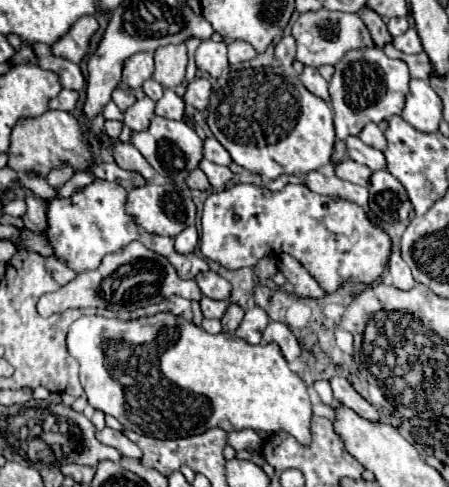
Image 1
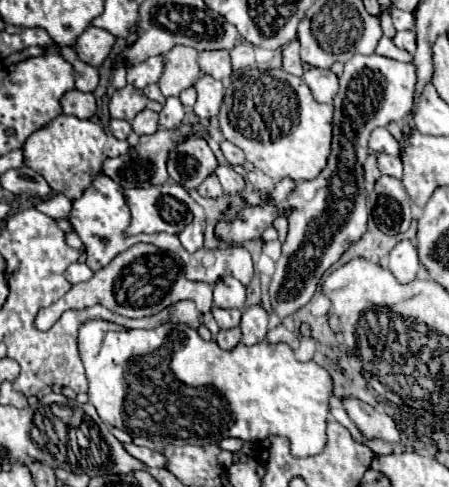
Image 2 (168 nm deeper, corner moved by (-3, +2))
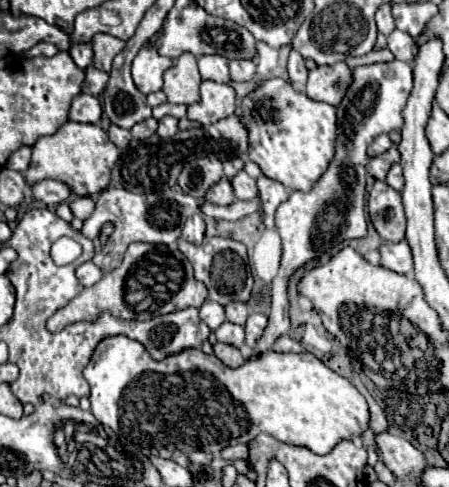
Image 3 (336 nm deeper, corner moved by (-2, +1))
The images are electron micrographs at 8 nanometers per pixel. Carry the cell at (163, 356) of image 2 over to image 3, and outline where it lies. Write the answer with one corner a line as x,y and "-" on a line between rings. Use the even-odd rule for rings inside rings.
112,335
96,345
84,367
84,379
92,389
92,415
102,425
112,427
116,435
124,435
128,441
142,447
180,449
184,453
200,449
218,455
226,445
250,443
260,433
268,433
286,445
306,447
316,455
326,455
338,441
360,435
368,427
370,417
366,399
356,387
328,369
312,353
264,351
232,369
216,355
208,355
202,349
182,349
180,353
156,361
140,341
126,335

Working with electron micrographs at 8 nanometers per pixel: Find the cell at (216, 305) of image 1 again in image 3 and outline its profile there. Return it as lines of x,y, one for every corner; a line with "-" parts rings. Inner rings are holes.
224,321
216,329
216,337
222,343
230,343
234,347
242,347
242,343
244,343
244,327
242,325
234,325
230,321

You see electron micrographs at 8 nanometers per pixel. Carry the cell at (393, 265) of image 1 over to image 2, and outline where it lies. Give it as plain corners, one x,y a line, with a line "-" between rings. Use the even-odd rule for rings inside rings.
401,240
389,252
389,270
397,276
399,282
411,282
419,274
419,260
415,254
415,246
409,240

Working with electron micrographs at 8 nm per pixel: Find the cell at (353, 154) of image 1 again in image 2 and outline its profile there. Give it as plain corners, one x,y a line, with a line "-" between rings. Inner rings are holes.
377,154
377,160
379,160
379,168
383,174
387,176
393,176
393,178
403,178
403,164
401,164
401,158
397,156
389,156
389,154

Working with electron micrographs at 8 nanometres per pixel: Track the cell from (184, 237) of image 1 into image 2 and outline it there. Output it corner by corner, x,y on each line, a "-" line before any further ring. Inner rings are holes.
193,220
181,234
181,244
185,246
187,252
195,252
199,248
203,248
203,232
205,232
205,224
201,220

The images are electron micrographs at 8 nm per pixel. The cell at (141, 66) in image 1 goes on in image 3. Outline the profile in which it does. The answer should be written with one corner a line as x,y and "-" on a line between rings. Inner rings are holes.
144,43
140,53
132,61
132,79
134,85
144,93
160,91
162,89
162,75
168,67
172,67
174,61
170,57
162,57
154,51
154,45

